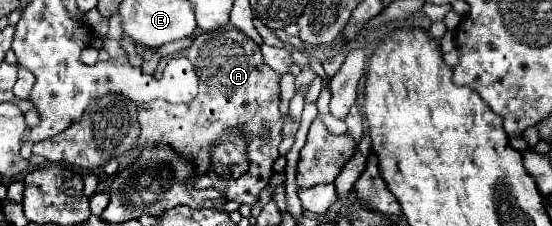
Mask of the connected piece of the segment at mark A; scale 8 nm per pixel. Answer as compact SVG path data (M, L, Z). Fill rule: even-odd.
M231 27L225 31L211 31L201 33L193 39L193 45L185 51L185 55L197 75L199 75L199 93L191 103L167 103L167 101L151 101L139 105L139 139L133 149L145 149L149 145L169 145L175 153L185 155L193 161L195 175L193 175L193 187L197 189L217 189L221 191L227 201L247 203L253 205L269 183L273 171L273 161L279 157L279 143L281 143L281 129L285 123L285 115L279 111L281 105L281 73L267 67L263 61L259 45L245 37L243 31ZM261 121L271 127L271 137L263 139L259 137L259 125ZM239 129L247 137L247 151L249 151L249 167L247 171L237 179L221 177L213 171L211 165L211 151L219 145L219 139Z

